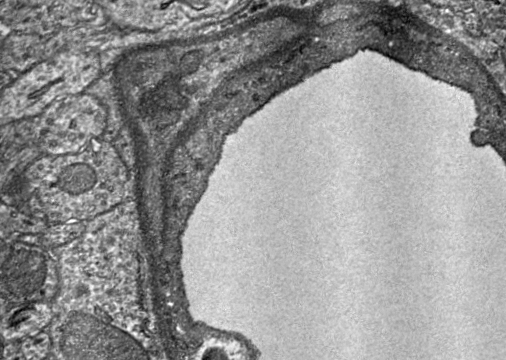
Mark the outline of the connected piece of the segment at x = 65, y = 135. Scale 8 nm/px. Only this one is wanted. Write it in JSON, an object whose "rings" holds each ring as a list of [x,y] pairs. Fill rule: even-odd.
{"rings":[[[87,93],[66,95],[51,103],[38,118],[34,120],[33,143],[39,147],[42,155],[60,156],[77,154],[97,138],[101,138],[107,125],[107,111],[104,105],[94,96]]]}

